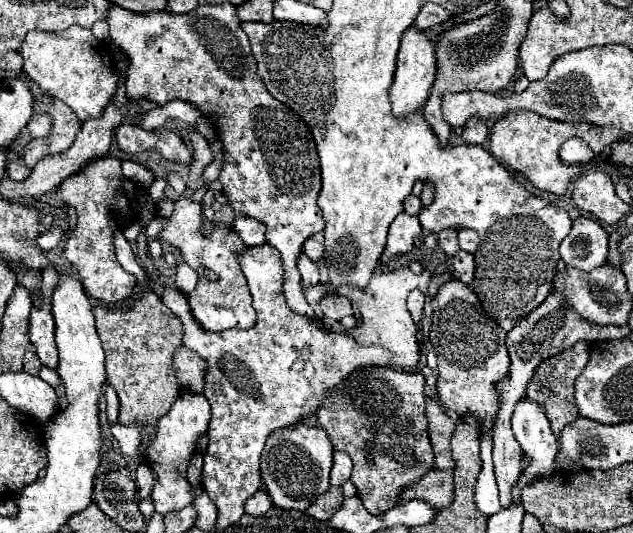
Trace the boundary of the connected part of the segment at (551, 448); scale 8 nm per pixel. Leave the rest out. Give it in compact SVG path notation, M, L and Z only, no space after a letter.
M525 397L515 405L511 425L515 439L529 457L529 467L519 477L519 487L525 487L525 483L531 483L539 477L549 477L557 469L555 455L559 451L559 443L551 433L545 409Z

